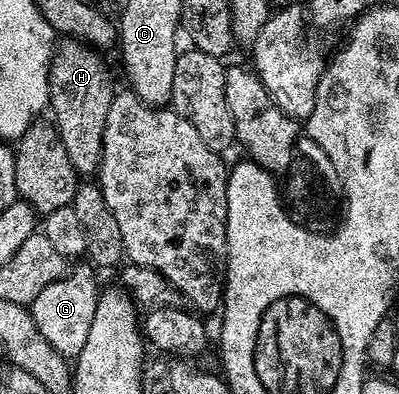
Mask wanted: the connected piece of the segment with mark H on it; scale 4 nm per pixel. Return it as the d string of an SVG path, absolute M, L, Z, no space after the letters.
M63 37L56 42L55 54L51 57L51 68L49 69L49 97L51 102L49 104L50 114L55 114L53 118L54 126L59 132L63 144L65 145L65 151L69 153L69 161L73 161L73 169L75 174L80 177L91 177L99 170L99 163L103 159L103 134L105 133L105 117L109 117L109 105L113 101L113 97L117 94L117 87L111 84L111 75L107 72L107 63L102 59L104 57L98 50L95 50L92 46L88 46L79 39L70 37Z

